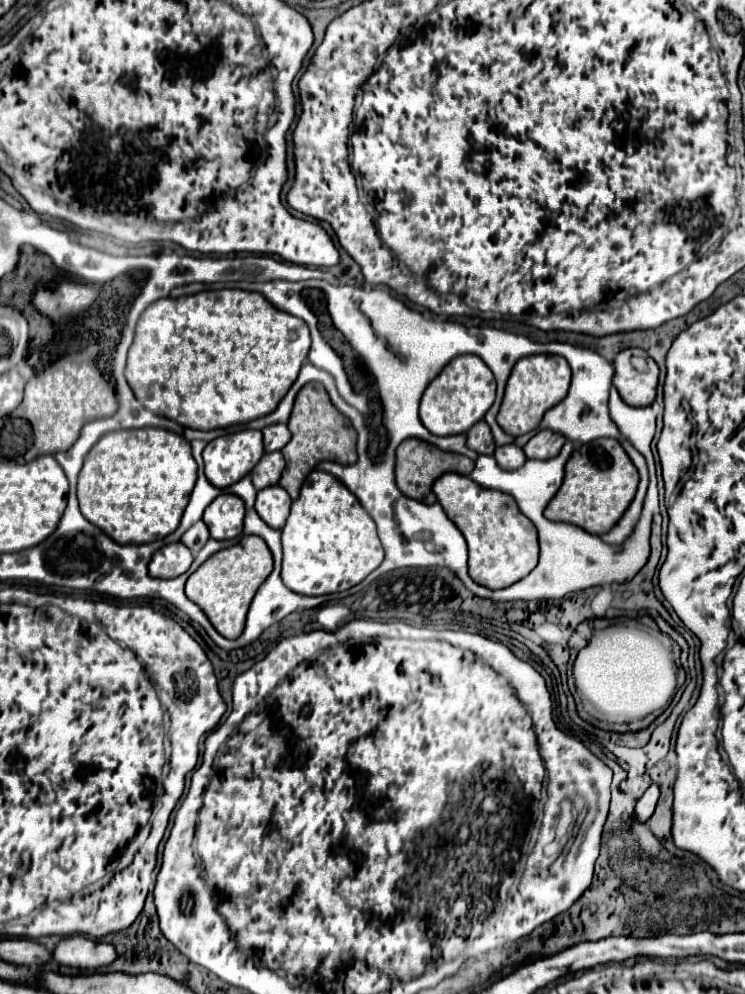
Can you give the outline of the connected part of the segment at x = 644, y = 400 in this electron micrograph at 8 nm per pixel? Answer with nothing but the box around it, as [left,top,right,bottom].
[612,349,658,407]

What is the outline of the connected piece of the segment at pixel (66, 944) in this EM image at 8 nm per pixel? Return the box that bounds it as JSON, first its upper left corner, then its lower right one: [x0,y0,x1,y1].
[54,935,118,969]

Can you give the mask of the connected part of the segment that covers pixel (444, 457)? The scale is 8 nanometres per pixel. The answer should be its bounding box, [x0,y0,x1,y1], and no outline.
[396,439,474,505]

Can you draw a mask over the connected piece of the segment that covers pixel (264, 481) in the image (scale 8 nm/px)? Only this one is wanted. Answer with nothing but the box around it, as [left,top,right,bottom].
[250,451,286,489]

